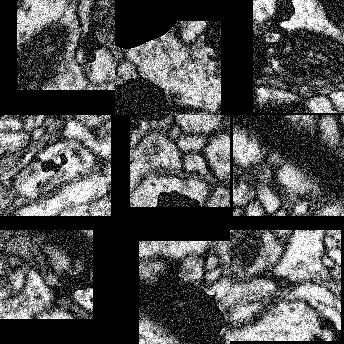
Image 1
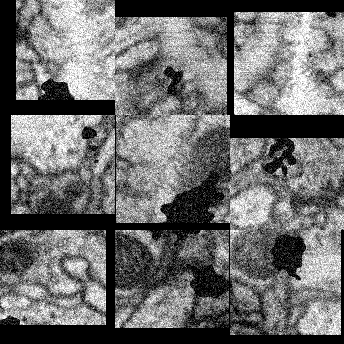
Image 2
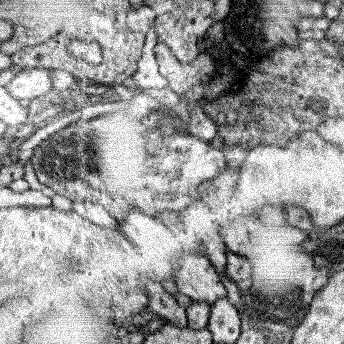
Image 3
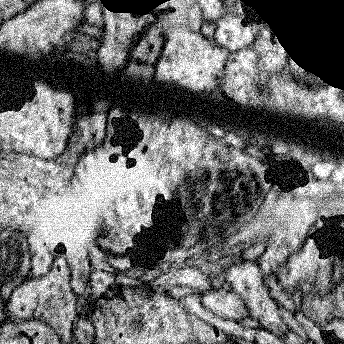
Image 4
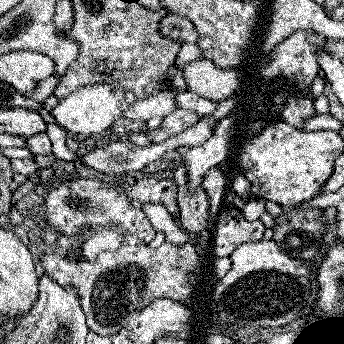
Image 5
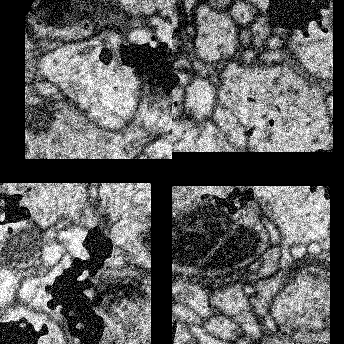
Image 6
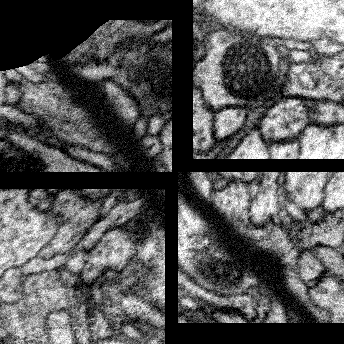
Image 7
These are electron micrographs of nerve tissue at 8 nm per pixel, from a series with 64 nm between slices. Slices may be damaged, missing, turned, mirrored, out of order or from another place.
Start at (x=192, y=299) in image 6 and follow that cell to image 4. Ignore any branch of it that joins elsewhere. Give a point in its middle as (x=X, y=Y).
(x=188, y=276)

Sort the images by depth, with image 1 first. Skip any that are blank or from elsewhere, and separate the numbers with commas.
1, 5, 2, 7, 3, 4, 6

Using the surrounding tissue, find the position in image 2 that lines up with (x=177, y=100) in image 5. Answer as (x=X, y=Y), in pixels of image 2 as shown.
(x=342, y=200)

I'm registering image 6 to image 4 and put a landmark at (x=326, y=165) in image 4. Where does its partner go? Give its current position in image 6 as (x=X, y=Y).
(x=314, y=247)

